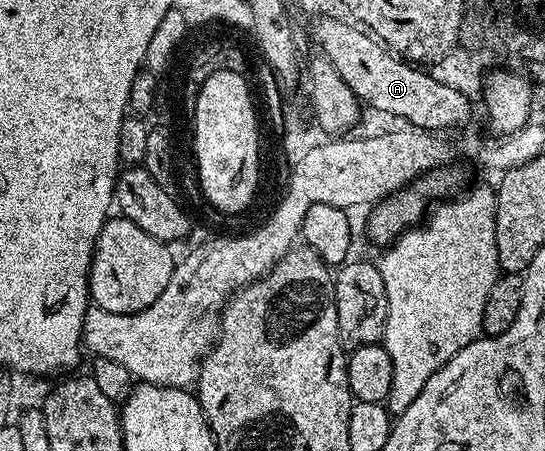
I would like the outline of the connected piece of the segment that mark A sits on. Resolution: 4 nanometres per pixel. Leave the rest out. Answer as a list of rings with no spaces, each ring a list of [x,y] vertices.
[[[318,18],[313,27],[313,39],[321,46],[320,54],[339,73],[343,82],[353,90],[358,100],[366,108],[383,113],[391,113],[395,118],[403,118],[410,127],[421,127],[425,131],[444,132],[445,127],[457,127],[469,119],[469,104],[471,99],[464,93],[452,88],[449,84],[437,81],[436,77],[428,70],[395,55],[388,50],[382,42],[378,41],[369,31],[354,25],[352,22],[344,23],[329,18]]]

